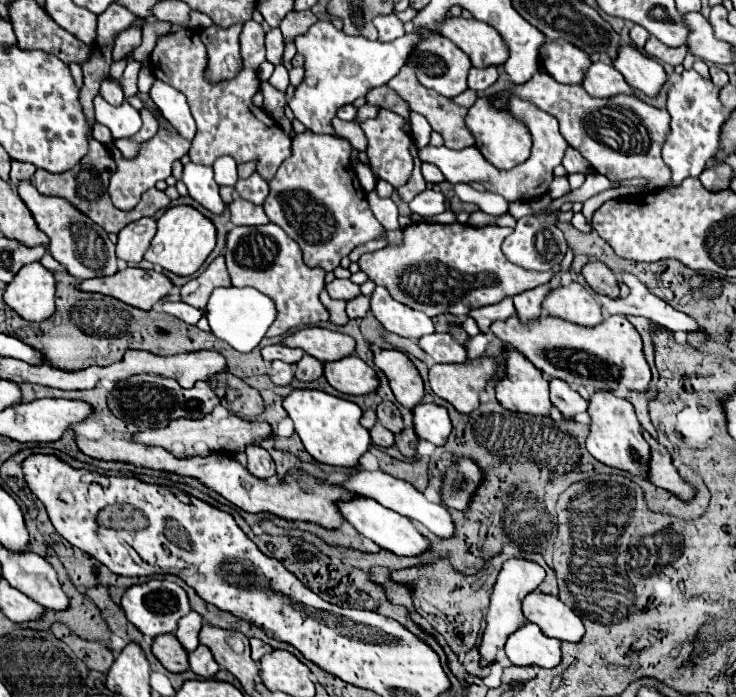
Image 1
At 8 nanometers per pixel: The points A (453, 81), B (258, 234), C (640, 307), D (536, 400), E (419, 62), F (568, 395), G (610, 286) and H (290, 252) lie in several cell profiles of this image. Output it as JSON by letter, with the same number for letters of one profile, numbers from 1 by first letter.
{"A":1,"B":2,"C":3,"D":4,"E":1,"F":5,"G":6,"H":2}

